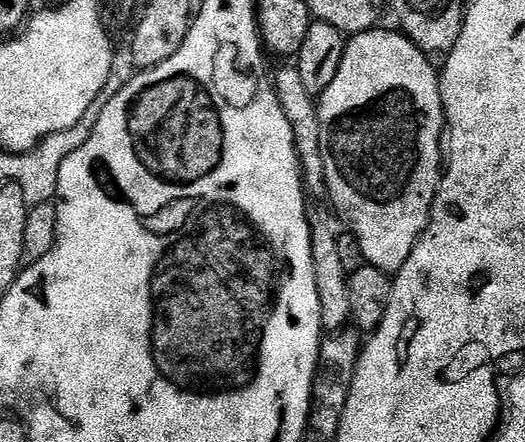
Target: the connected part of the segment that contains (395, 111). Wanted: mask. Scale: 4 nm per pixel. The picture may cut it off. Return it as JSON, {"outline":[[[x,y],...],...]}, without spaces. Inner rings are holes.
{"outline":[[[384,29],[367,30],[361,34],[351,35],[347,39],[342,64],[338,68],[338,76],[334,76],[334,84],[330,84],[330,88],[326,88],[326,92],[319,95],[318,120],[321,128],[321,154],[325,165],[325,184],[328,185],[327,197],[336,205],[335,213],[337,215],[340,213],[348,221],[347,229],[356,235],[367,265],[395,272],[401,270],[406,264],[414,244],[420,239],[420,233],[428,227],[428,220],[432,217],[432,205],[442,177],[442,139],[446,134],[446,119],[444,101],[440,95],[440,74],[437,67],[436,70],[432,67],[433,59],[421,52],[403,32]]]}

